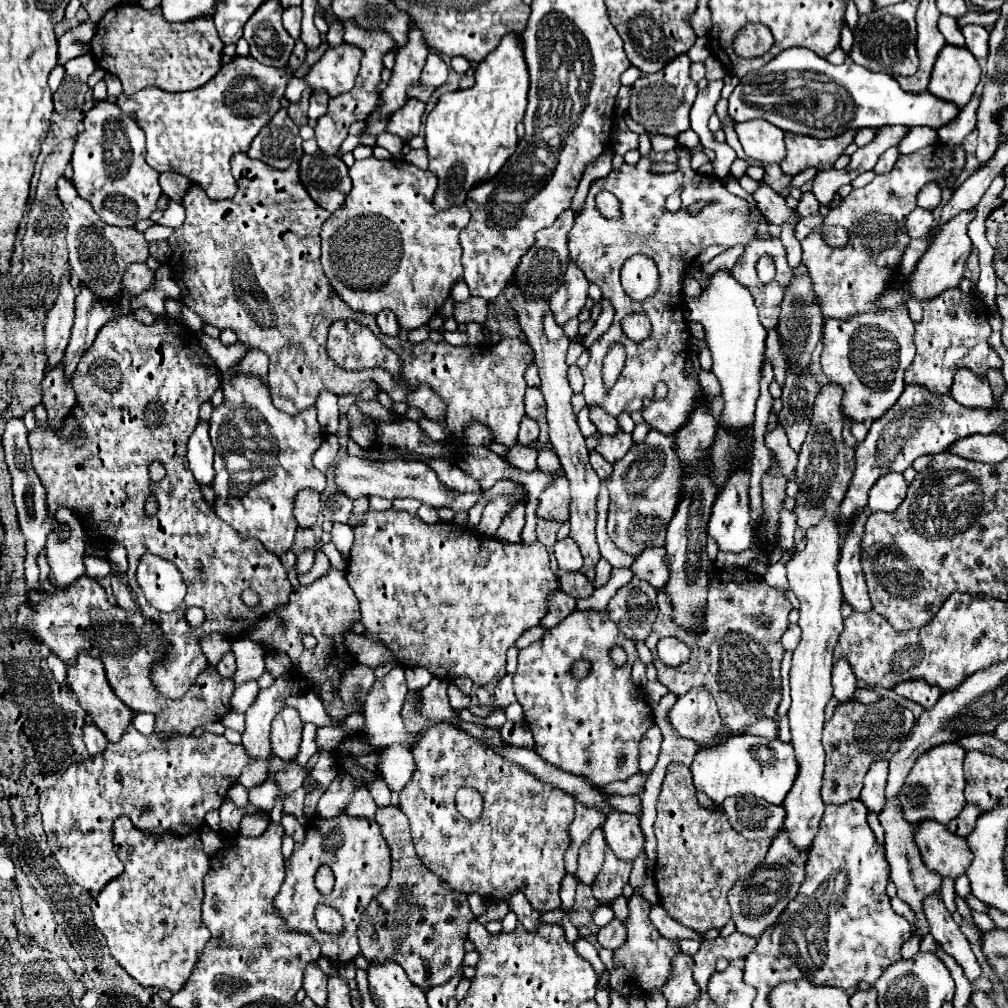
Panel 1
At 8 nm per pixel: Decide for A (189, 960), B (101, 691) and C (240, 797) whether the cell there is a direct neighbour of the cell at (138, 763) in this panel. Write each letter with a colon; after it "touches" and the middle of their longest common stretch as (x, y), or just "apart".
A: touches (117, 855)
B: touches (122, 736)
C: touches (229, 787)

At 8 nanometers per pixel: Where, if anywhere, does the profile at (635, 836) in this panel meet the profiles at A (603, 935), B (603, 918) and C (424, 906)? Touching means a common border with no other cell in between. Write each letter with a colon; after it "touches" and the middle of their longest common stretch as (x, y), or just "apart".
A: apart
B: apart
C: apart

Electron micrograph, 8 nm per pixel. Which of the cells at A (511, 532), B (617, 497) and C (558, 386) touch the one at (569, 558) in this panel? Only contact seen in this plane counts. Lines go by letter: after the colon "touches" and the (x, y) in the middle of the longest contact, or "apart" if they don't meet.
A: apart
B: apart
C: touches (579, 549)

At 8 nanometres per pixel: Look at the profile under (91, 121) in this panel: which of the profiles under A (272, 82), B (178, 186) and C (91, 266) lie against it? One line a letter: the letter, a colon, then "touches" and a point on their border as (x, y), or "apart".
A: touches (143, 132)
B: touches (159, 183)
C: touches (95, 210)

